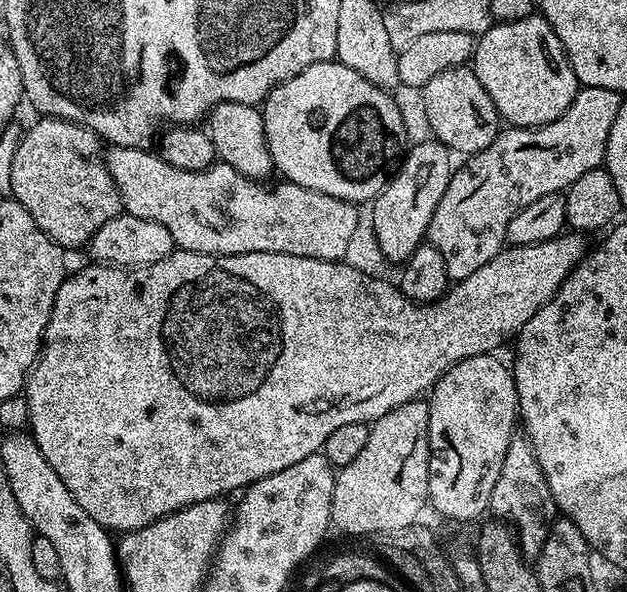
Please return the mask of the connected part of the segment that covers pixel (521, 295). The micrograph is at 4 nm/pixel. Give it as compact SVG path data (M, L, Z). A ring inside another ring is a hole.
M570 230L548 242L503 247L492 262L484 262L480 270L457 281L440 299L423 305L407 300L397 283L389 284L378 276L369 276L347 262L296 254L253 252L213 256L175 250L168 258L143 268L116 268L91 263L91 268L71 271L54 299L50 321L42 336L42 350L26 378L24 399L29 416L28 432L34 437L36 446L40 446L40 454L44 454L48 466L52 466L52 470L60 474L60 482L68 486L68 494L72 494L72 498L76 498L76 502L80 502L86 513L100 522L100 526L114 534L140 530L196 502L216 500L225 497L225 492L245 490L260 478L268 478L268 474L276 474L276 470L301 462L308 458L308 454L322 452L328 442L328 434L333 434L339 426L369 426L384 418L384 414L393 408L425 397L434 383L464 358L497 353L501 344L509 345L528 318L532 318L536 310L557 294L558 287L586 255L586 240L585 235Z

